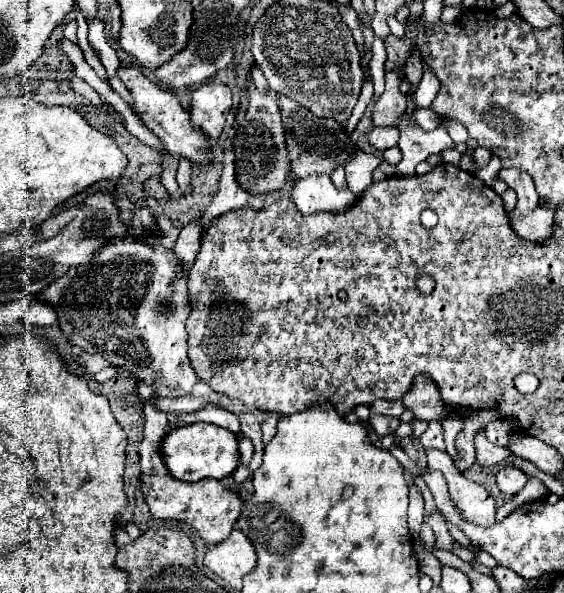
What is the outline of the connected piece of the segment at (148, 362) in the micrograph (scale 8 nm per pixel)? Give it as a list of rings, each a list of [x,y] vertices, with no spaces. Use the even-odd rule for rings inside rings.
[[[134,237],[118,239],[106,245],[96,255],[92,265],[70,269],[64,277],[56,279],[48,289],[38,293],[38,297],[56,307],[60,329],[72,345],[78,345],[90,355],[102,355],[112,365],[130,371],[132,377],[136,377],[138,381],[152,383],[154,391],[168,387],[190,393],[196,385],[198,377],[190,367],[190,359],[186,353],[188,335],[184,329],[186,317],[190,313],[188,287],[184,271],[172,251],[138,243]]]

